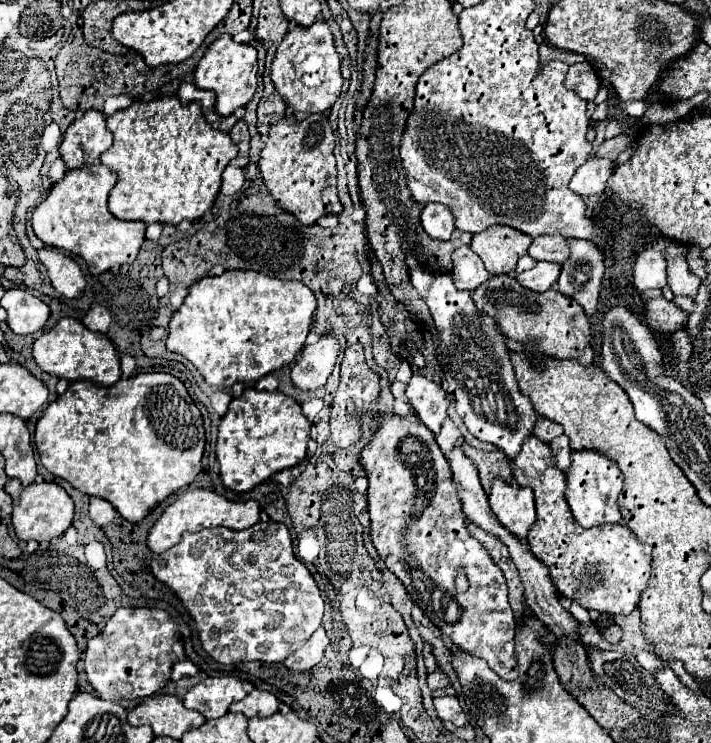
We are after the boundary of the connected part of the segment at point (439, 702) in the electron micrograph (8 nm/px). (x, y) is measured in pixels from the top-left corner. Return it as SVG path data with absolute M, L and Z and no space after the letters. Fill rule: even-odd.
M457 696L435 698L435 710L437 710L437 716L443 722L453 722L455 726L465 726L467 724L467 716L465 716Z

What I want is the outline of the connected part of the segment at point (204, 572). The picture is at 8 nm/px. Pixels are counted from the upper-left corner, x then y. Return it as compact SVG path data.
M257 522L251 528L239 532L231 528L213 528L195 534L183 534L179 544L153 558L151 572L181 598L195 618L203 650L221 664L233 664L241 660L283 662L321 626L325 608L321 590L307 566L293 554L291 536L283 522Z

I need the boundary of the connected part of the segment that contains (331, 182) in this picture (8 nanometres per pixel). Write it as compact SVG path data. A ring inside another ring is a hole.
M285 114L269 130L267 146L261 150L259 170L273 194L275 202L295 212L301 224L313 224L325 214L341 214L343 206L337 194L337 170L335 170L335 134L327 114L311 114L305 120L297 120L293 114Z

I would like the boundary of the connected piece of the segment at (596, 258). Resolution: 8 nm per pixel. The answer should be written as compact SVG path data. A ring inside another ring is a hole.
M571 240L569 246L571 256L561 266L557 286L561 294L577 300L591 316L597 308L601 280L605 272L603 254L589 240Z

